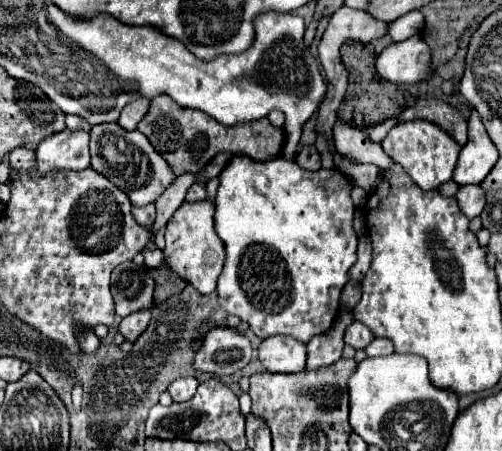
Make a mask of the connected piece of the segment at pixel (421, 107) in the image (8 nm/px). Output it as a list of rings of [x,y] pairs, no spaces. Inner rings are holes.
[[[432,97],[432,99],[416,101],[416,105],[412,105],[410,109],[406,109],[400,115],[400,121],[412,121],[412,119],[426,119],[426,121],[436,123],[446,133],[450,133],[460,145],[464,145],[468,139],[468,135],[466,135],[468,127],[466,127],[464,115],[442,99]]]

